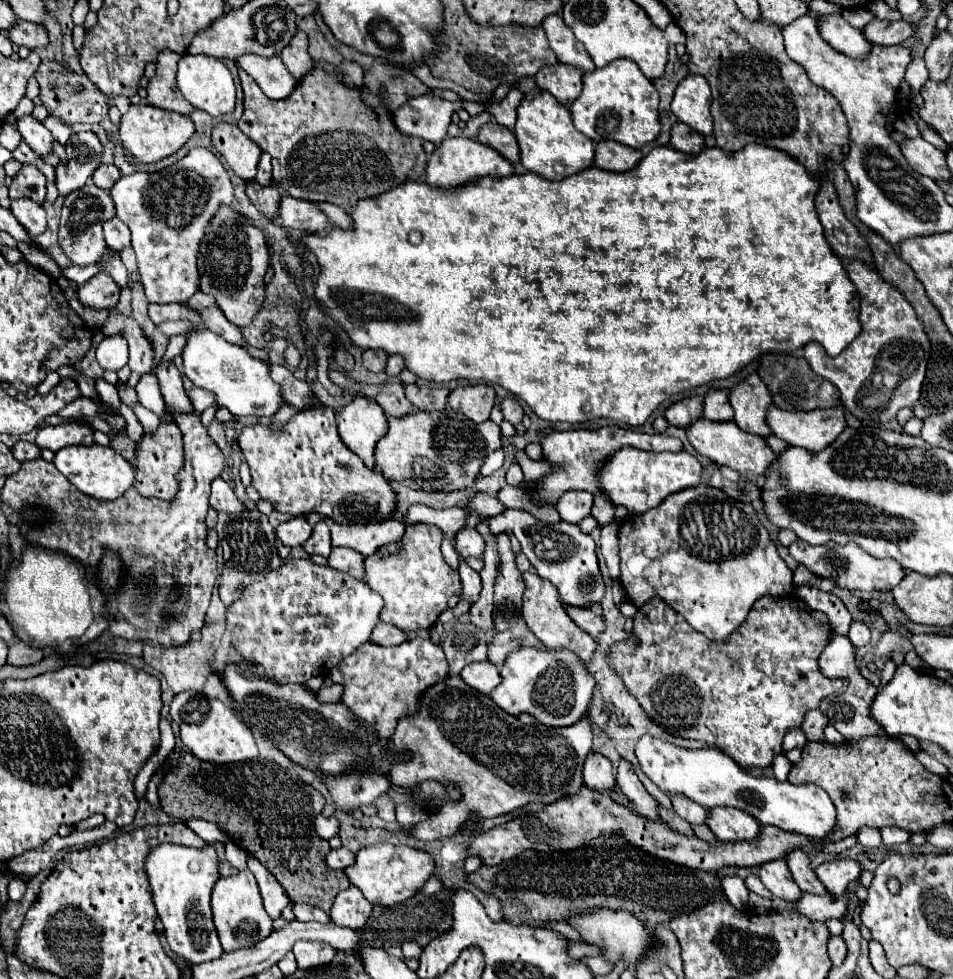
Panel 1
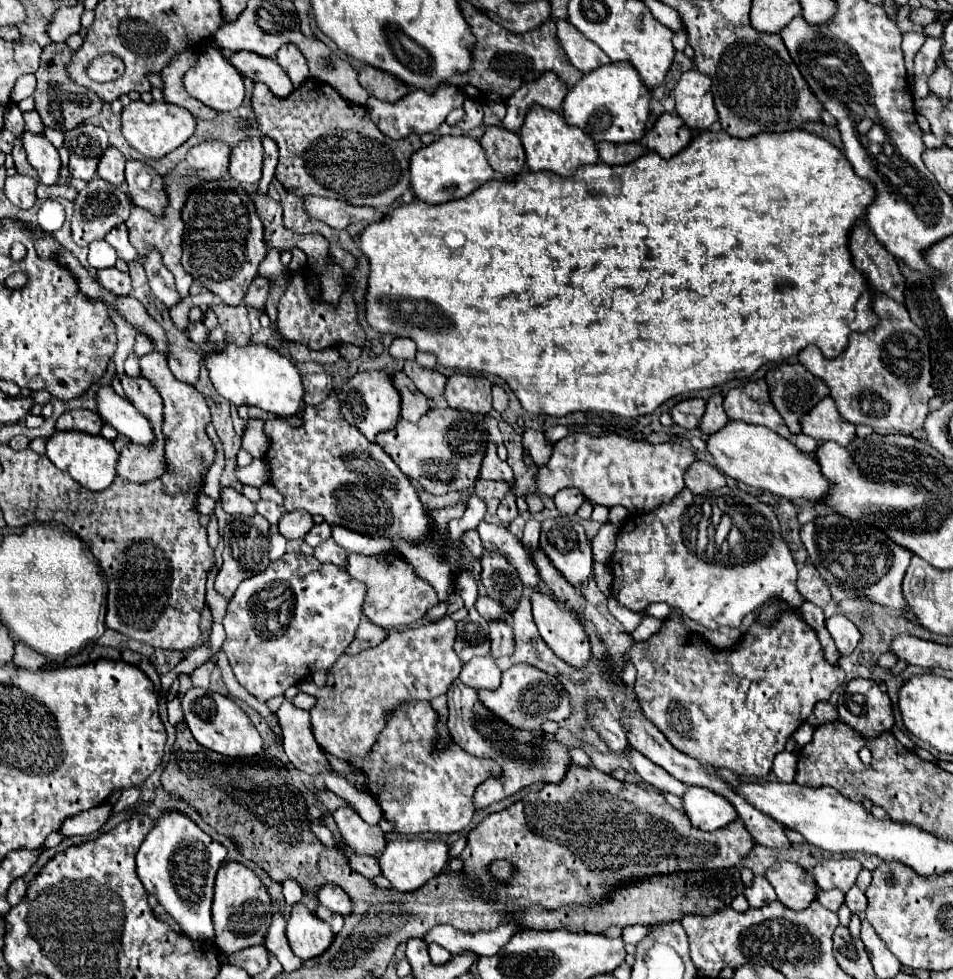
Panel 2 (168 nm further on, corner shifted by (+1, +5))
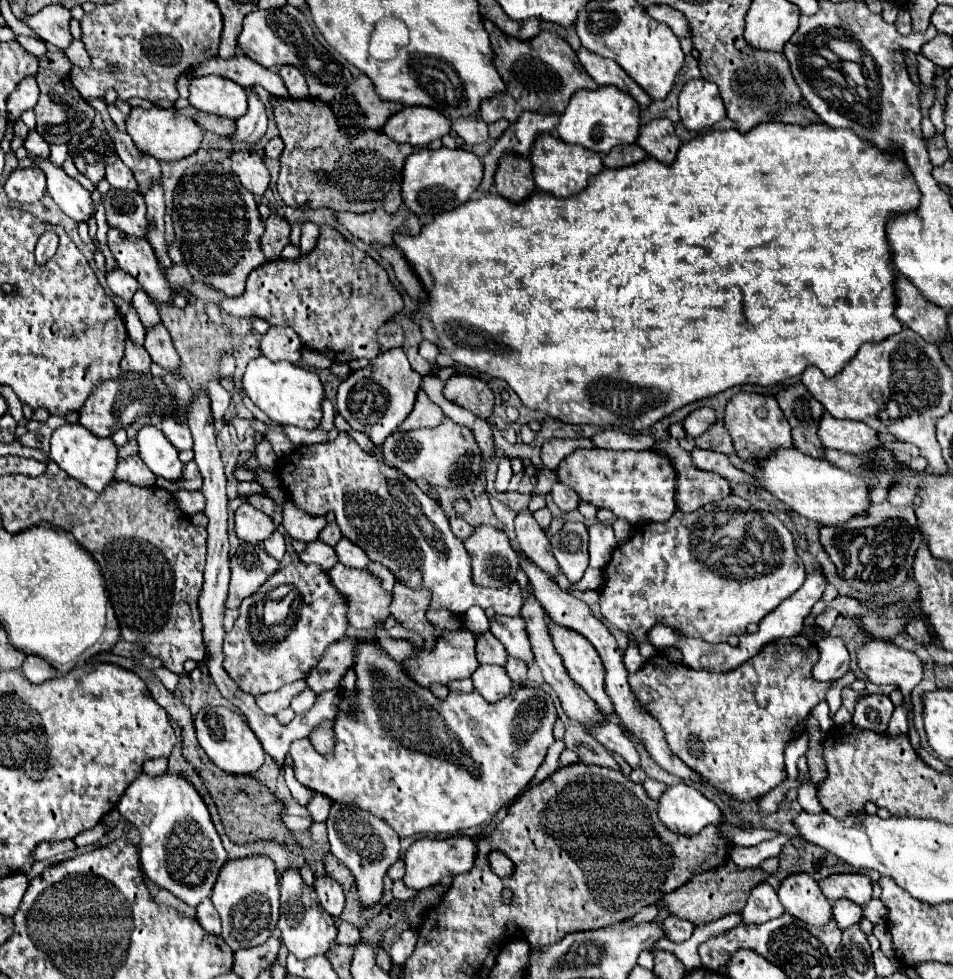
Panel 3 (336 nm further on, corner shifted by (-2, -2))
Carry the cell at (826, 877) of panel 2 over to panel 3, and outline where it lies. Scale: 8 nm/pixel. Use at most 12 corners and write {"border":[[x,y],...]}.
{"border":[[833,874],[819,880],[829,902],[871,900],[867,874]]}

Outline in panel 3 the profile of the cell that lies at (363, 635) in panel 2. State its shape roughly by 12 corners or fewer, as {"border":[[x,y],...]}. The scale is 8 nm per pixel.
{"border":[[357,638],[333,644],[307,676],[315,694],[337,688],[357,658]]}

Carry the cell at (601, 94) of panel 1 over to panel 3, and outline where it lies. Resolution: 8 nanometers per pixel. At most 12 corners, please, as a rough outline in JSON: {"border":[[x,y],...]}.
{"border":[[617,86],[577,90],[563,142],[607,154],[639,138],[641,106]]}

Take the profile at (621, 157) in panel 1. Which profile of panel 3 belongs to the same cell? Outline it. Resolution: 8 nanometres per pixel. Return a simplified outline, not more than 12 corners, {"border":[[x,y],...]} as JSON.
{"border":[[639,144],[613,148],[603,156],[605,168],[641,162],[647,154]]}

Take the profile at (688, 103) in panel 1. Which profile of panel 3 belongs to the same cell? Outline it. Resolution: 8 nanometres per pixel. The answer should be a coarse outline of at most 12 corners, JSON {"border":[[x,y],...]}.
{"border":[[689,80],[679,94],[681,124],[695,134],[725,118],[713,82]]}

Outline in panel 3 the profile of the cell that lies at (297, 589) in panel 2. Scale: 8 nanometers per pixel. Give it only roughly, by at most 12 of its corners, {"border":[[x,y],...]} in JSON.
{"border":[[279,568],[241,602],[223,668],[243,692],[307,678],[347,634],[323,568]]}

